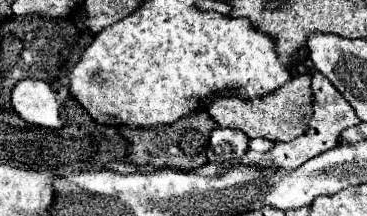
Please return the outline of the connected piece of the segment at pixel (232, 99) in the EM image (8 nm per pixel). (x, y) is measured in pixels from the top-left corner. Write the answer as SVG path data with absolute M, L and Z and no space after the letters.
M297 75L279 89L275 89L271 95L265 97L253 97L253 99L241 99L235 95L219 97L213 101L207 109L207 113L219 123L219 127L227 129L239 129L245 135L253 137L265 137L273 141L293 141L295 137L303 135L309 127L309 121L313 117L313 89L311 89L311 77L309 75Z

